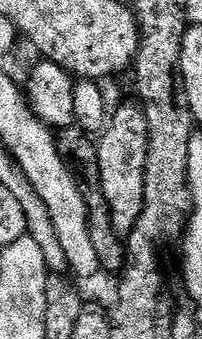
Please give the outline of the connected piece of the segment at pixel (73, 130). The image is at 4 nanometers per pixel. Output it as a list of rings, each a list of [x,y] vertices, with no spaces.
[[[81,81],[76,84],[75,113],[76,125],[60,128],[56,132],[57,152],[61,158],[69,164],[69,171],[73,175],[75,185],[83,197],[83,201],[89,210],[89,232],[91,233],[91,245],[101,262],[101,271],[114,271],[120,273],[125,270],[125,244],[126,240],[119,233],[115,233],[115,225],[111,225],[113,214],[107,205],[107,197],[103,197],[103,176],[99,173],[99,157],[97,156],[97,144],[91,138],[100,136],[107,126],[110,118],[110,108],[105,108],[105,95],[100,91],[98,84],[93,81]]]

